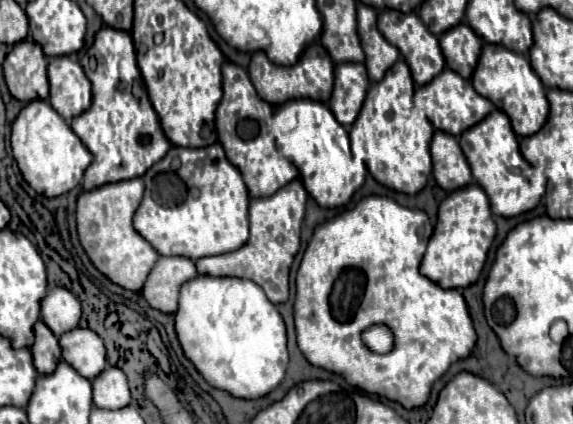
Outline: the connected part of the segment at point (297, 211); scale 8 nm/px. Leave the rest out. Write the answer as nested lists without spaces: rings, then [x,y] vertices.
[[[291,180],[285,188],[267,198],[251,198],[249,204],[249,240],[235,252],[199,258],[195,262],[199,274],[211,276],[237,276],[259,284],[273,304],[281,304],[289,298],[289,268],[299,250],[299,232],[305,216],[307,192],[301,180]]]

